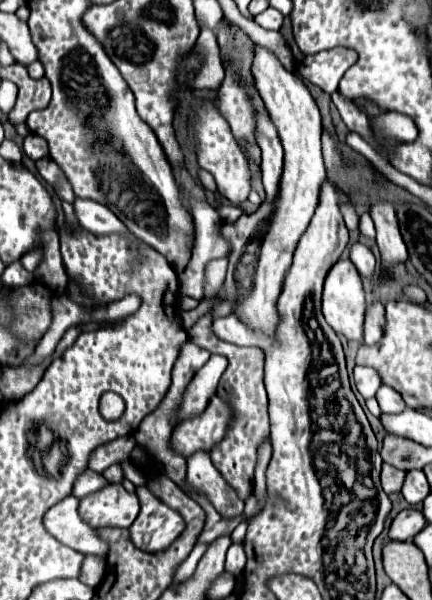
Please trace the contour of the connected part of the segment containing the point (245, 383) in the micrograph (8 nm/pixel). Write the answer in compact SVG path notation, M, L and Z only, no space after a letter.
M205 314L199 318L199 322L187 332L189 340L211 354L227 356L229 366L223 372L219 380L217 394L229 402L235 410L235 422L227 430L227 436L211 450L211 462L221 472L221 476L235 486L237 494L247 500L247 496L253 492L253 470L257 464L257 448L263 442L263 438L269 434L269 400L263 386L263 350L261 348L241 348L223 340L217 340L213 332L209 330L211 318Z

